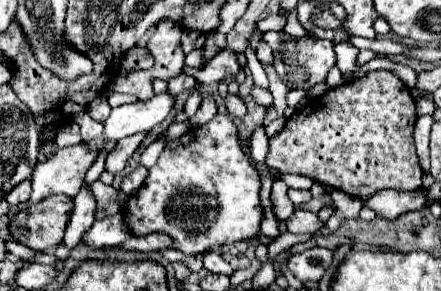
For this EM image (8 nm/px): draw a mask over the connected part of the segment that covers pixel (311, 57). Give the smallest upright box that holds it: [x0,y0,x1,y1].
[263,32,335,88]

